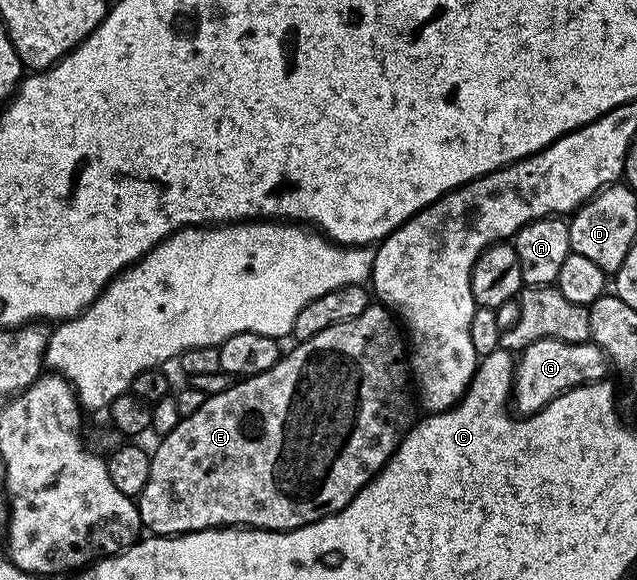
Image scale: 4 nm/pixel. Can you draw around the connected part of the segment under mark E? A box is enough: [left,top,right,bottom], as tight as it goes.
[136,302,415,536]

